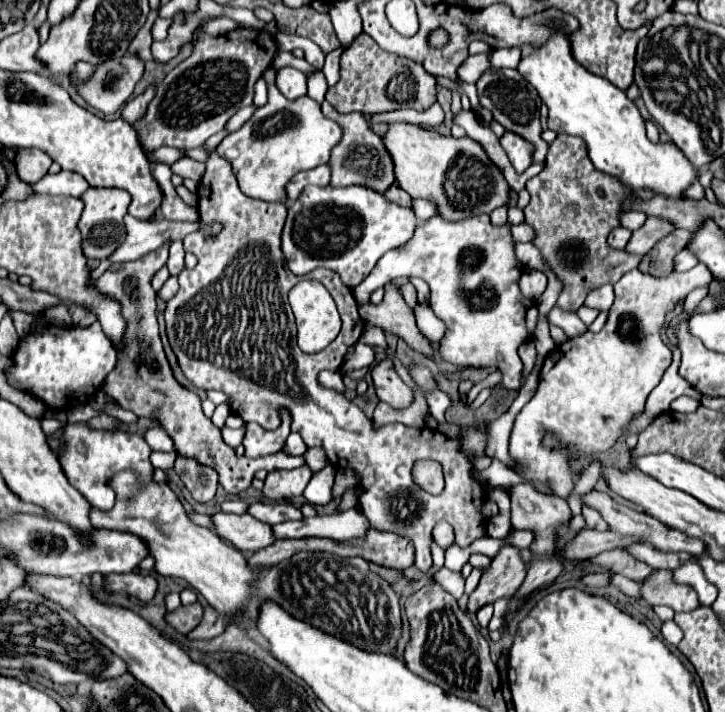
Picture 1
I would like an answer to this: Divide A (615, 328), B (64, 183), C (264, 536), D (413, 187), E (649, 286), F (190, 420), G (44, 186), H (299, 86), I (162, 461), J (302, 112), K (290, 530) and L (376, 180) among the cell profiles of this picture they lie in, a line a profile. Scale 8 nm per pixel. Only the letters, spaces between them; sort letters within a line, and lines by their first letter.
A E
B G
C
D
F
H
I
J
K
L

